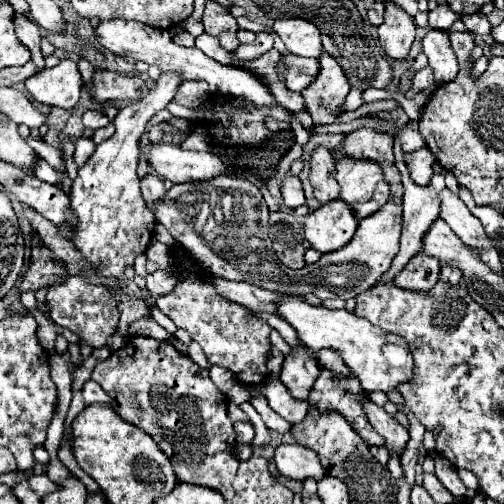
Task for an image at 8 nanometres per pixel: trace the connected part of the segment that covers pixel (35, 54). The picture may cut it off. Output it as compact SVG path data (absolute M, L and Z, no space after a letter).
M14 16L14 26L16 26L16 34L22 40L22 44L30 48L32 62L38 64L40 70L42 70L44 68L44 58L42 58L42 52L40 52L40 40L42 40L42 36L40 36L38 24L32 22L26 16Z

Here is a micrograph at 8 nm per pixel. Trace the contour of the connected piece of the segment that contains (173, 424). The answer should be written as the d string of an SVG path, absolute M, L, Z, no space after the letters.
M136 336L130 338L124 348L112 352L108 360L98 362L92 372L92 380L98 382L112 398L110 406L118 416L130 424L142 428L158 448L170 458L178 482L198 484L220 492L228 502L234 498L232 480L238 470L238 460L232 456L232 420L226 412L226 396L214 386L208 372L198 368L188 356L182 356L170 342Z

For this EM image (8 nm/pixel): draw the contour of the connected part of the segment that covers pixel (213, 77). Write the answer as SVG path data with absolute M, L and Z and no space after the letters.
M100 20L98 26L94 28L94 36L98 40L98 44L118 56L126 56L132 60L142 60L146 64L158 66L162 72L176 72L180 74L184 80L206 80L210 84L210 90L222 96L240 96L240 98L248 98L254 106L262 108L262 106L276 106L270 90L266 88L266 84L254 76L248 70L242 68L234 68L234 66L222 66L216 60L208 58L204 52L200 52L198 48L182 48L176 46L170 36L168 30L158 30L152 28L148 24L140 24L140 22L128 22L128 20Z

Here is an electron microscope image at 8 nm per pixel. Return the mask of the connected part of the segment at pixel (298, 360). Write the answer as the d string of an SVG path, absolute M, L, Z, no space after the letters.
M304 346L292 348L292 352L286 356L280 380L296 400L308 400L308 392L312 390L312 384L316 382L316 376L320 376L320 368L316 360L312 360Z

